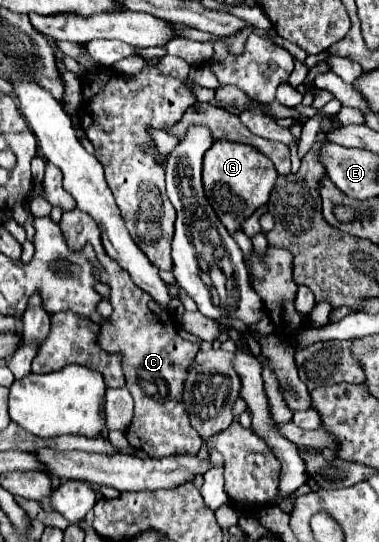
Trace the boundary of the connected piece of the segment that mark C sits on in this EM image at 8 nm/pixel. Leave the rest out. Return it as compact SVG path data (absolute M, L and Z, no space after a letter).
M72 210L62 214L60 230L72 252L82 250L90 244L96 252L98 264L104 272L96 270L96 280L110 286L110 304L114 314L100 324L100 334L96 338L98 346L108 354L122 356L122 370L126 376L126 388L134 398L134 418L126 430L126 440L150 457L164 457L168 454L198 454L202 446L200 434L190 426L188 414L182 400L182 382L186 378L186 368L192 364L194 354L200 350L198 344L182 340L178 334L178 324L166 306L160 306L148 292L138 290L130 274L120 268L118 262L108 258L102 242L100 228L82 210Z

